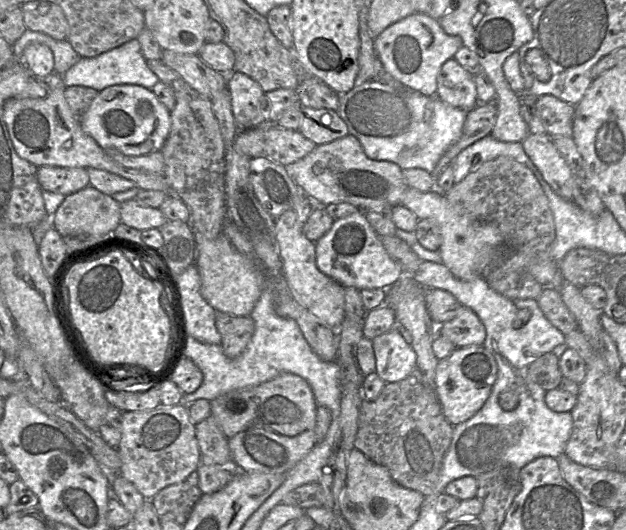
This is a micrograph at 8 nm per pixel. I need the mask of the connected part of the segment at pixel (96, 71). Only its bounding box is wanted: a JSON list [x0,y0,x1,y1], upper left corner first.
[62,38,159,92]

